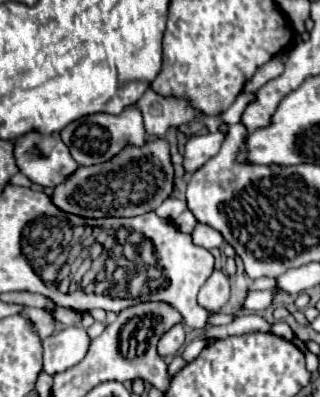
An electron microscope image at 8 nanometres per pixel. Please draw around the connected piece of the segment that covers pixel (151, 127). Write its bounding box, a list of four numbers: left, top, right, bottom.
[137,89,221,137]

